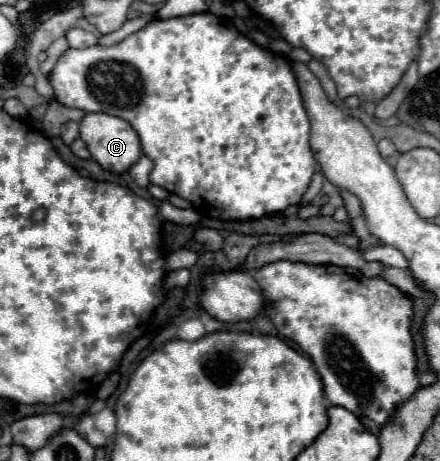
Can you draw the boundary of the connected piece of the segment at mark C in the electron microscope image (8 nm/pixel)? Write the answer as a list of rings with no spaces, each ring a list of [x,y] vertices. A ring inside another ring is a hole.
[[[85,114],[85,118],[81,120],[81,140],[87,144],[93,160],[107,172],[111,174],[121,174],[125,170],[129,170],[139,158],[141,158],[141,144],[139,144],[139,136],[137,132],[131,128],[129,122],[111,116],[111,114]]]

